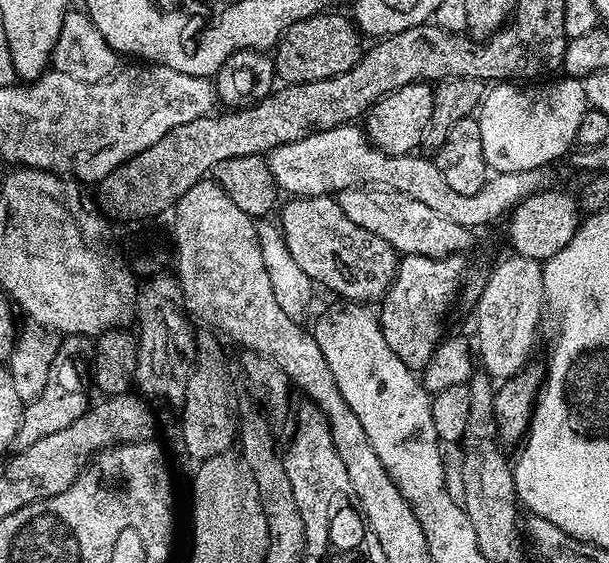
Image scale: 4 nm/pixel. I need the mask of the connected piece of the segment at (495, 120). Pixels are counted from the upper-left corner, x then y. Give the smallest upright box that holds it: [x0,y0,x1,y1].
[478,77,587,172]

